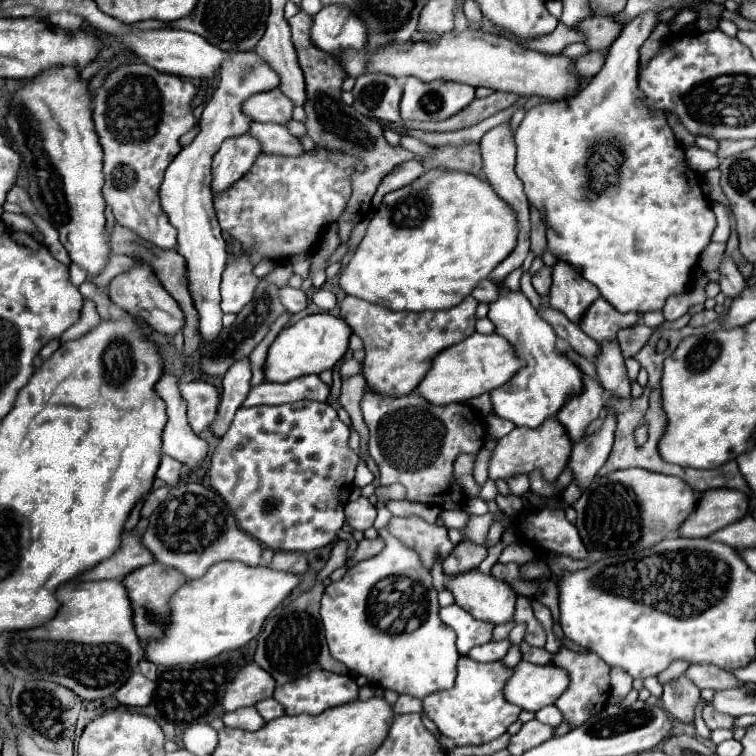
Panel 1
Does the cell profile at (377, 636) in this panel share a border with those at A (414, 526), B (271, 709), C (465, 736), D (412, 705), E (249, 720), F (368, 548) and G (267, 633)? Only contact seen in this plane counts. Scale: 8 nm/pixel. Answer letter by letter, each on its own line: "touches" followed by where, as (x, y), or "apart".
A: touches (408, 547)
B: apart
C: touches (450, 687)
D: touches (412, 696)
E: apart
F: touches (374, 555)
G: touches (325, 636)

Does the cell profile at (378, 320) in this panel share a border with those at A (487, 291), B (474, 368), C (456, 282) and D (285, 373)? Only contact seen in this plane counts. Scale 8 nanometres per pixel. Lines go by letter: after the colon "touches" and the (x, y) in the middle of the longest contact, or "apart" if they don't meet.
A: touches (474, 298)
B: touches (439, 353)
C: touches (406, 311)
D: touches (347, 323)

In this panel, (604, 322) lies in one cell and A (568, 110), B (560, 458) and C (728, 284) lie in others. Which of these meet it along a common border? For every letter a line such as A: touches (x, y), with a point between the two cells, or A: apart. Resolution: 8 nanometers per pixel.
A: touches (615, 307)
B: apart
C: apart

